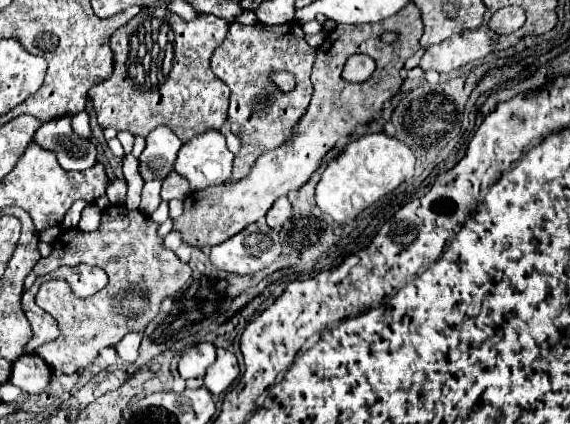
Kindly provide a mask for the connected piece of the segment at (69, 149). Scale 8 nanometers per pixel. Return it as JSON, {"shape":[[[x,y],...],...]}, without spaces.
{"shape":[[[60,117],[48,123],[42,123],[36,129],[32,141],[48,151],[54,151],[58,157],[58,163],[68,171],[82,171],[92,167],[98,161],[96,145],[88,139],[78,137],[72,131],[70,117]]]}

